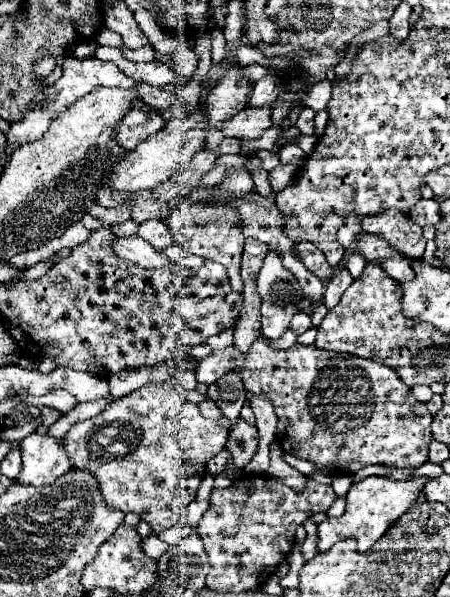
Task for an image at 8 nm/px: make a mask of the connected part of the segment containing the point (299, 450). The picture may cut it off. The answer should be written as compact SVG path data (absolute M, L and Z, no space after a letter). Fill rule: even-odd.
M260 336L246 354L230 346L214 350L212 356L200 360L196 382L212 384L222 374L228 374L228 370L236 370L242 376L242 382L250 394L264 394L270 398L278 416L276 442L280 444L280 448L296 458L310 460L320 470L334 468L342 474L346 472L348 476L352 476L368 464L416 470L428 460L428 444L432 442L432 414L428 412L424 402L414 398L410 388L396 376L396 372L388 370L388 366L380 362L362 360L348 354L332 354L328 350L316 348L314 344L274 350Z

